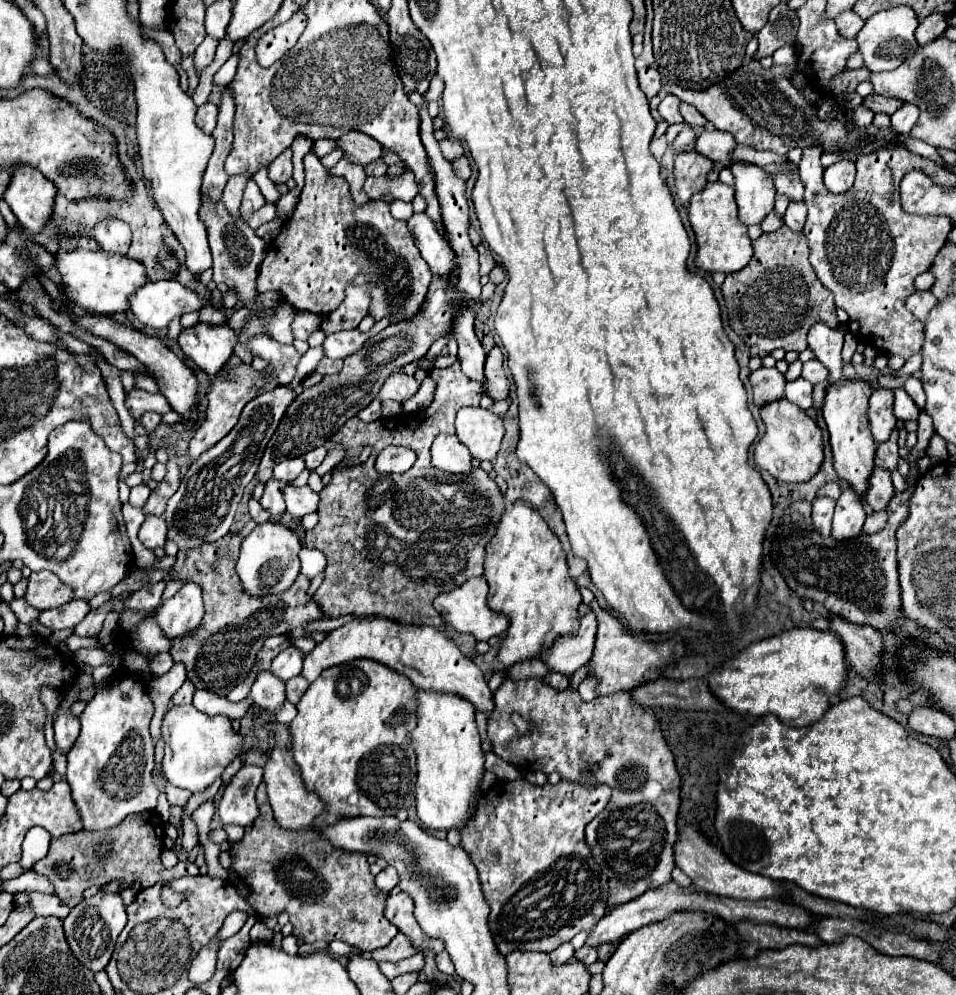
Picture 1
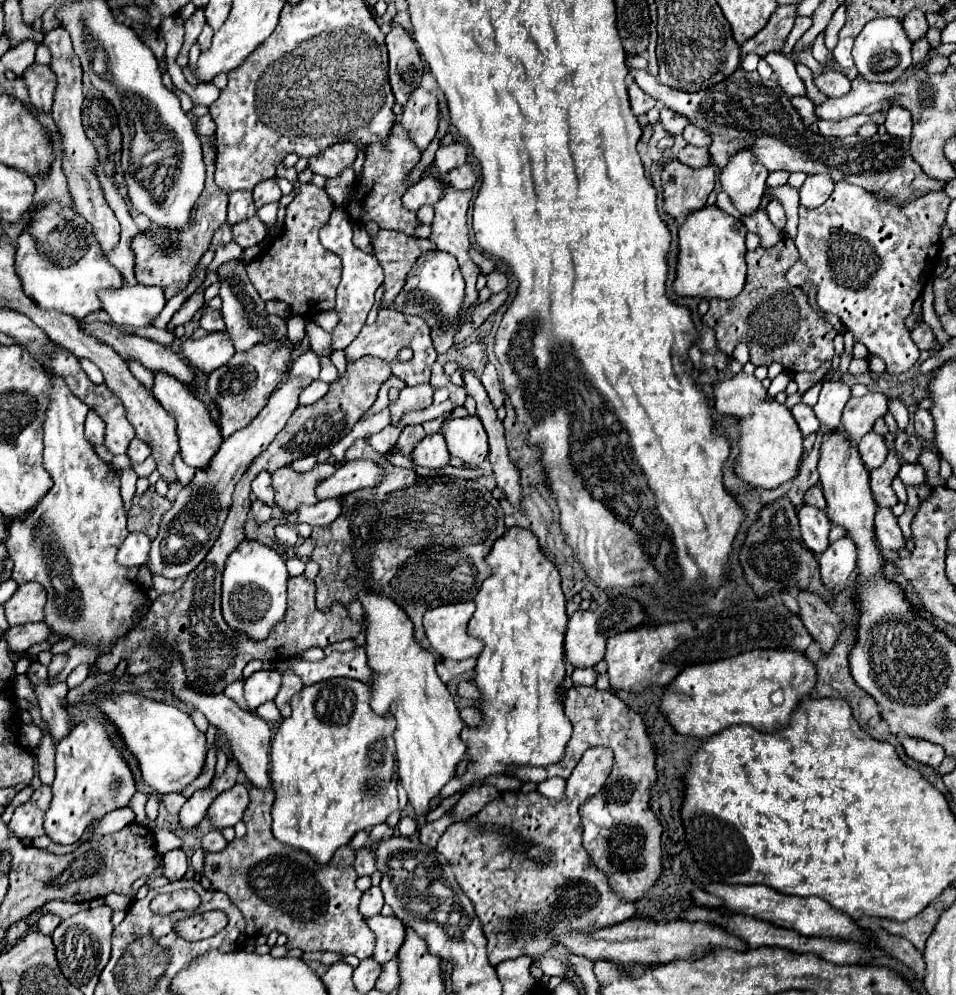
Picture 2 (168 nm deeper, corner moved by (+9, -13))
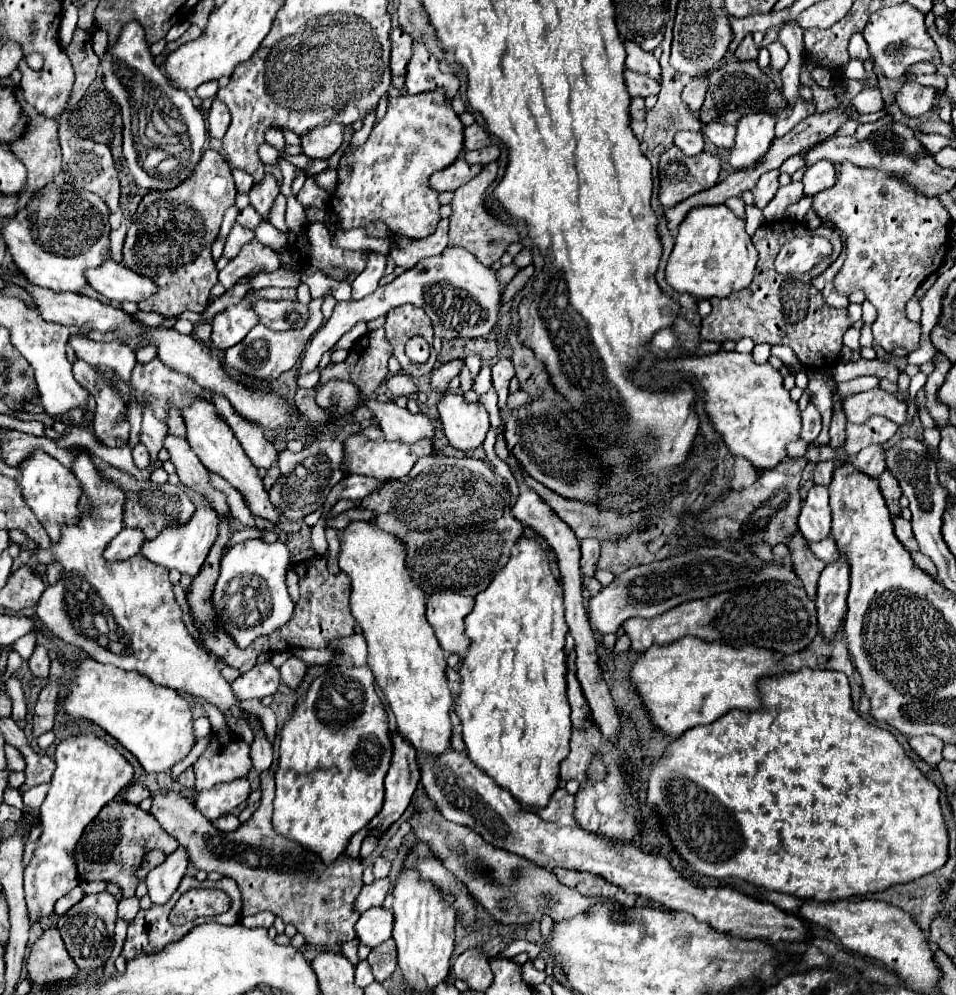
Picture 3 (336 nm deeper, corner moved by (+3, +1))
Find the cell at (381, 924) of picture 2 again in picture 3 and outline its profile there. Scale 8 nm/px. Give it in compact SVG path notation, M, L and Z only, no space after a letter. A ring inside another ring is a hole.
M384 907L368 909L356 923L356 933L360 943L366 943L368 947L378 947L382 941L388 941L392 937L394 929L394 913Z

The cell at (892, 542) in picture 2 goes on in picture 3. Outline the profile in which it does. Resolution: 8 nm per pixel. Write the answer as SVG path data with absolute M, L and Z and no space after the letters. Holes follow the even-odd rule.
M892 515L892 523L894 523L894 533L898 537L898 541L906 547L906 549L918 549L918 543L914 541L914 533L910 529L910 521L902 519L902 517L894 517Z

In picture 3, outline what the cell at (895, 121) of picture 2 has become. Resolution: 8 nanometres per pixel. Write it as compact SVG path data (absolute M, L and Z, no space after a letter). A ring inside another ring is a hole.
M904 83L896 93L896 105L906 117L922 117L930 111L934 99L934 87L918 83Z

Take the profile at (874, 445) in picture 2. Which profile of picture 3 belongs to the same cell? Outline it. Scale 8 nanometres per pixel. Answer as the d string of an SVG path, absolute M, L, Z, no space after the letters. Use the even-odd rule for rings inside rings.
M880 443L876 445L870 445L870 447L864 447L856 459L854 459L854 465L868 473L870 477L878 477L884 469L886 469L886 455L884 455L884 447Z

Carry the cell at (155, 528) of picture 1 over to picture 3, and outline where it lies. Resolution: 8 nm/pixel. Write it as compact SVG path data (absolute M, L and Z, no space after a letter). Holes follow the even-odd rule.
M124 527L112 541L110 545L106 547L104 551L104 557L108 561L124 561L124 559L130 559L134 555L140 553L142 545L146 543L146 537L140 529L130 529L130 527Z

